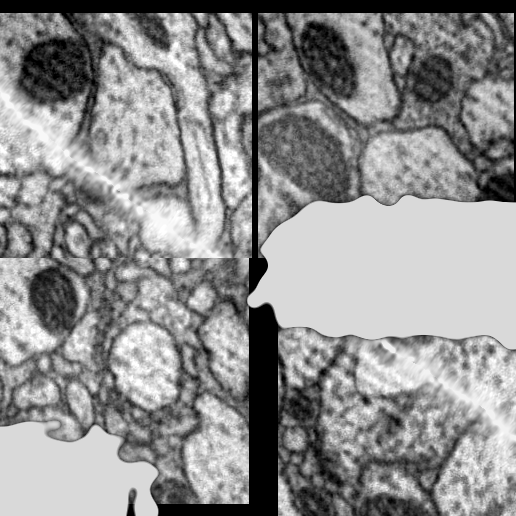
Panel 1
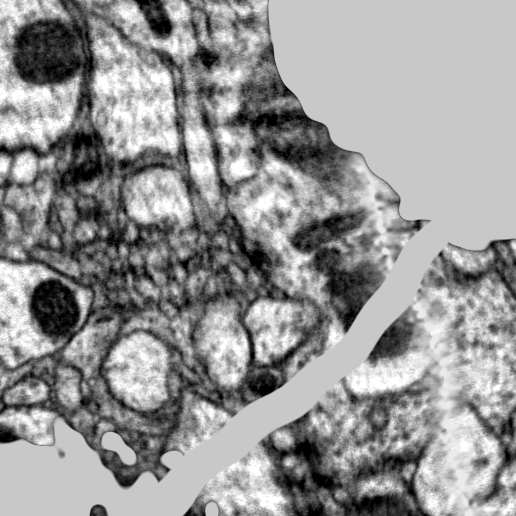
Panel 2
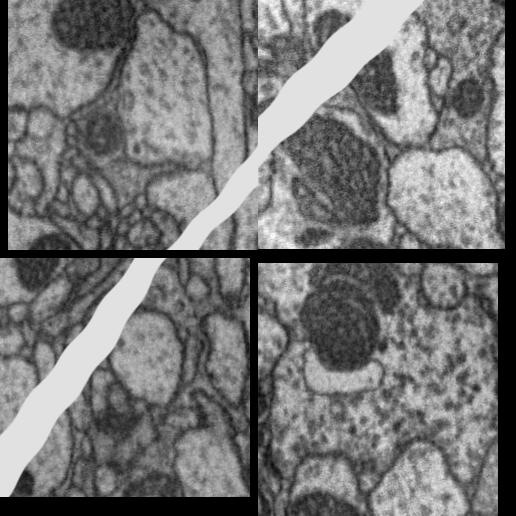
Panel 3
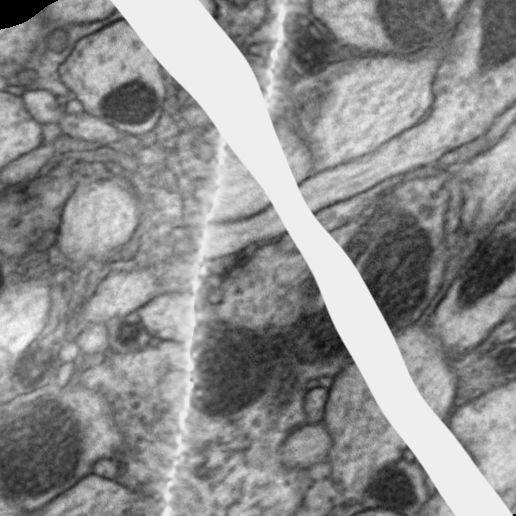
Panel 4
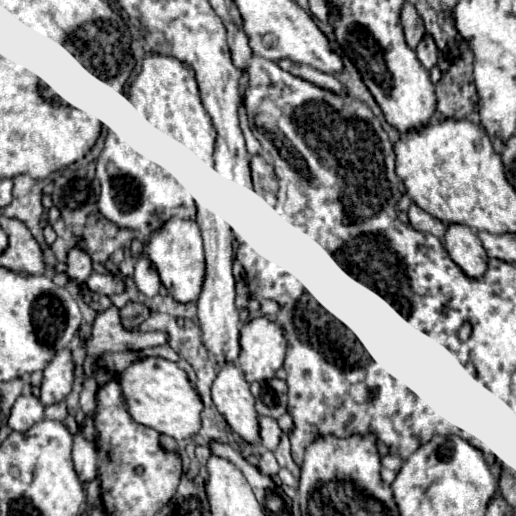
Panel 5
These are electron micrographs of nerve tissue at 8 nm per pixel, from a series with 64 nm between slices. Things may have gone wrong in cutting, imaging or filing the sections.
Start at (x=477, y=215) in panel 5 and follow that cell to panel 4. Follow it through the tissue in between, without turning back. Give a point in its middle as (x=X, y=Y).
(x=374, y=412)

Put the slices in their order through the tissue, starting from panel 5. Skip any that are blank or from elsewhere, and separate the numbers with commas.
5, 4, 3, 1, 2

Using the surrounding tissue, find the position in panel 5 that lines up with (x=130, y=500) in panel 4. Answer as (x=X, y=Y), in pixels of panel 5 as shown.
(x=427, y=449)

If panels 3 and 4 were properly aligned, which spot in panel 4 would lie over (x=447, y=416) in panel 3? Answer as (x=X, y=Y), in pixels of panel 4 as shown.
(x=187, y=503)

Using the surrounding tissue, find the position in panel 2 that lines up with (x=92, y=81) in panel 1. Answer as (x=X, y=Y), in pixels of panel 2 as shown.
(x=90, y=63)

